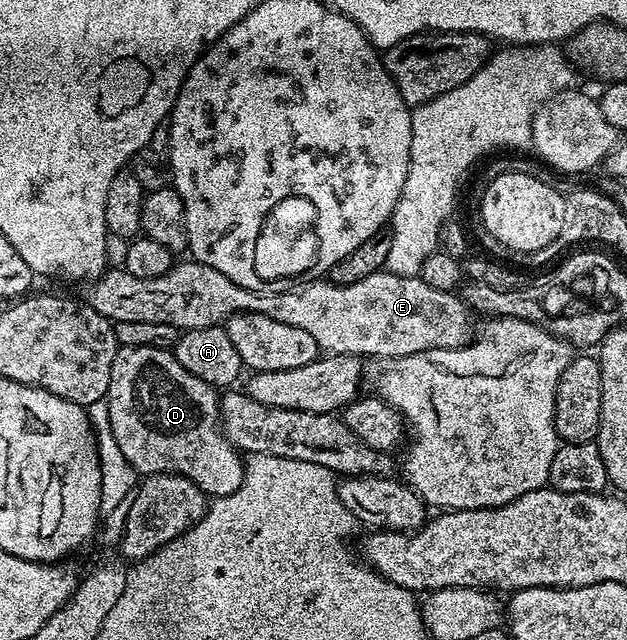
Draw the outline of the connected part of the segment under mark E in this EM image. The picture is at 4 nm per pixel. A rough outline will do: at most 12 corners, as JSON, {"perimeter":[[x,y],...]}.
{"perimeter":[[197,262],[106,270],[111,322],[212,328],[259,312],[319,349],[397,358],[467,343],[461,295],[385,270],[299,292]]}

